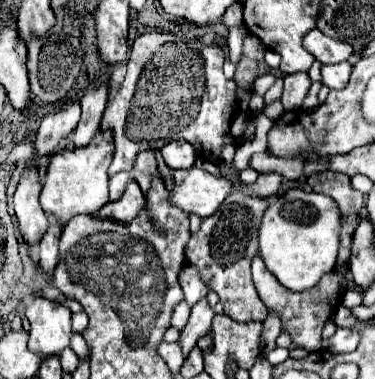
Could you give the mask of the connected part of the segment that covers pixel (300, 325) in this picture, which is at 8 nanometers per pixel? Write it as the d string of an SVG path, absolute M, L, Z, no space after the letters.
M256 256L252 262L252 278L254 278L254 286L258 290L258 296L262 298L262 302L266 304L266 308L270 312L274 312L276 316L280 316L282 320L282 330L290 334L292 342L300 348L306 348L310 352L320 350L320 342L322 342L322 328L324 324L332 318L342 294L346 292L346 270L338 270L334 268L330 274L324 274L320 278L320 282L312 288L312 290L304 290L304 292L290 292L286 290L264 266L262 258Z

